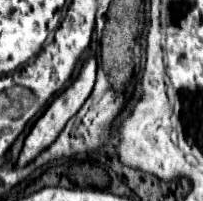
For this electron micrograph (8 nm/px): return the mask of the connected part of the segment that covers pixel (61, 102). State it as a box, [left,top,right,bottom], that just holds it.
[17,59,97,167]

